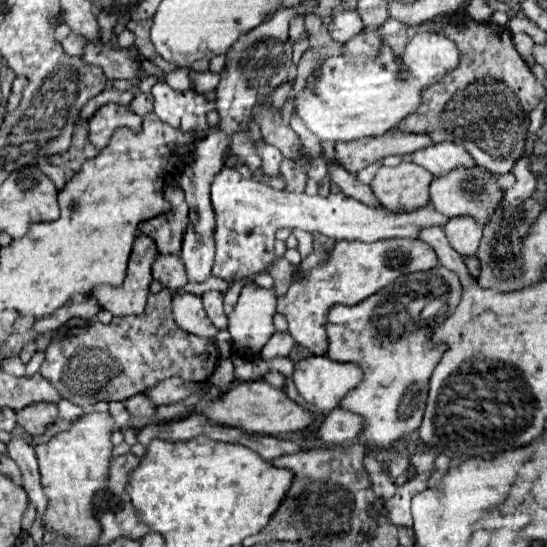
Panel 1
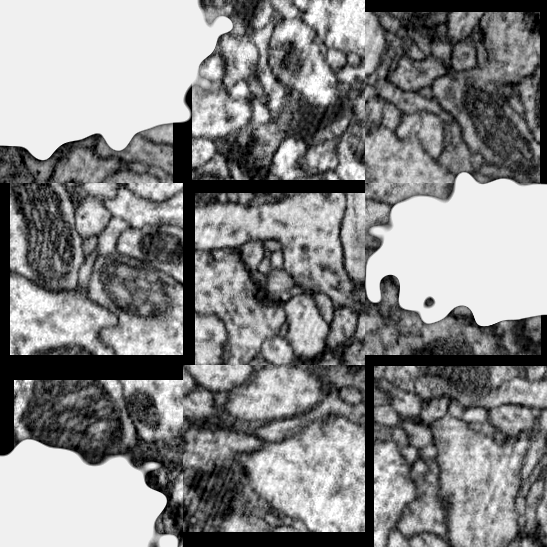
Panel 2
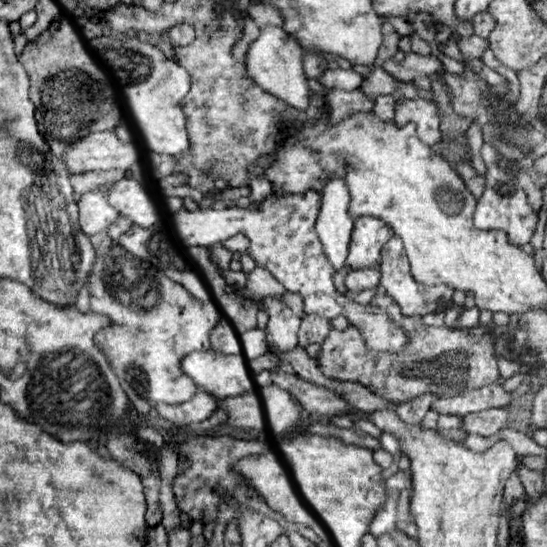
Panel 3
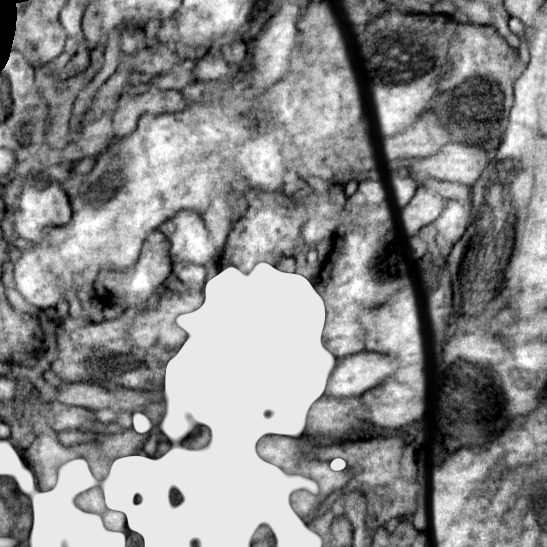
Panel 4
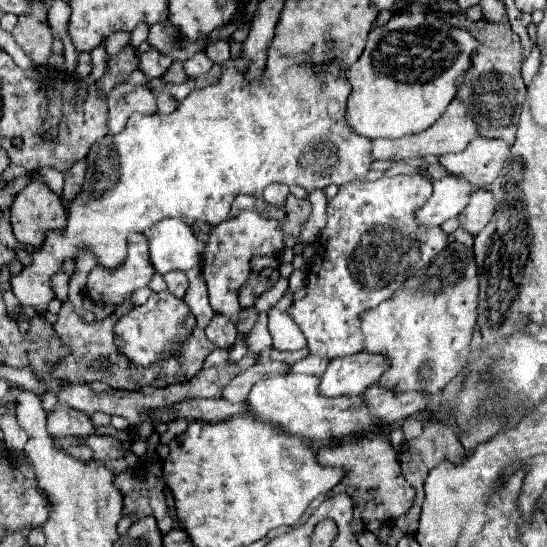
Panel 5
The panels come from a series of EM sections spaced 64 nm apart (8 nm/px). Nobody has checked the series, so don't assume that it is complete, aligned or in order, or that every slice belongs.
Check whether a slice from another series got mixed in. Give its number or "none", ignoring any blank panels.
none

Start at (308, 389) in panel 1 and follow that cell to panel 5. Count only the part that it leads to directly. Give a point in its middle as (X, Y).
(349, 375)

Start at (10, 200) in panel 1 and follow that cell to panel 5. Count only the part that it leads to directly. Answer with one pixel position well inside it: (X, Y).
(37, 210)

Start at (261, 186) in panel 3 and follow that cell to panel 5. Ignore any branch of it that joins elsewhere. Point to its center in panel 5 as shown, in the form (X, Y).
(276, 195)

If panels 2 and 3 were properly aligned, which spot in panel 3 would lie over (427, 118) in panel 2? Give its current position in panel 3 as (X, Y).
(429, 110)

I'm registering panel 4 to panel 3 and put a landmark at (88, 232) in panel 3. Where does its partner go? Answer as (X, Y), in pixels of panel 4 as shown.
(454, 244)

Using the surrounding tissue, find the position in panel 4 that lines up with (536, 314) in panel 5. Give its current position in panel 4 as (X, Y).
(512, 318)

